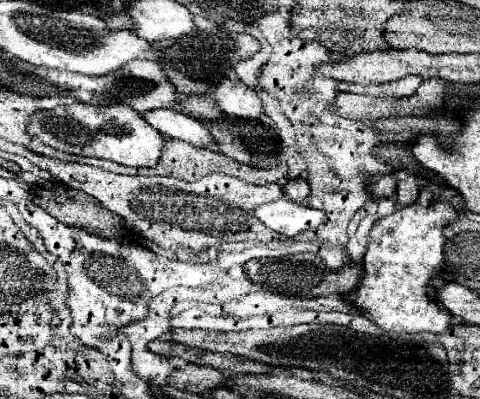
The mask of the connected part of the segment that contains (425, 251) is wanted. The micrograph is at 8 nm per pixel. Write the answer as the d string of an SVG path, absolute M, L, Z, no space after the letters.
M419 202L405 206L371 228L371 242L365 252L365 278L357 290L357 298L349 300L363 316L385 330L435 332L441 334L451 324L451 314L441 310L431 300L429 280L439 274L443 264L445 236L443 228L457 218L457 212L447 202L421 206Z

